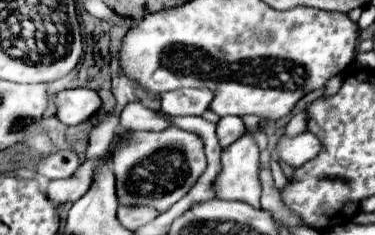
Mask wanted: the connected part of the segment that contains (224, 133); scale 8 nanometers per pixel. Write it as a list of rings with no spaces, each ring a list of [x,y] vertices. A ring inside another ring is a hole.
[[[222,117],[216,123],[216,135],[218,135],[218,141],[222,147],[228,147],[230,143],[234,143],[244,131],[246,131],[246,127],[240,117]]]

